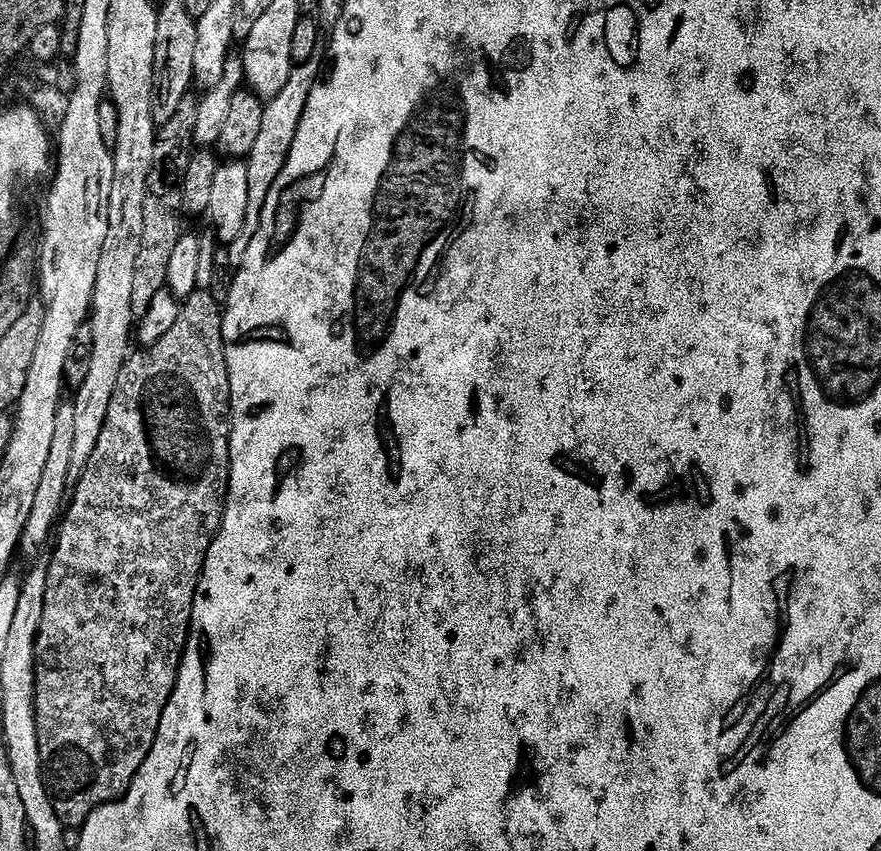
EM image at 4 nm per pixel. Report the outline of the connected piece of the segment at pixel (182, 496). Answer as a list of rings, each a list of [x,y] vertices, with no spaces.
[[[208,290],[191,292],[183,301],[180,317],[163,335],[162,340],[145,347],[140,353],[137,351],[129,355],[128,361],[122,366],[122,374],[118,374],[118,386],[114,386],[114,398],[110,398],[106,426],[102,426],[102,435],[98,437],[98,446],[90,462],[75,481],[70,503],[54,536],[52,561],[46,564],[46,608],[42,610],[42,626],[36,639],[36,721],[48,793],[52,795],[58,818],[68,830],[83,828],[94,810],[111,800],[119,800],[132,785],[132,779],[138,774],[142,762],[146,762],[180,673],[184,647],[188,645],[188,630],[192,627],[192,607],[206,554],[224,520],[224,506],[228,499],[228,471],[232,465],[232,395],[224,353],[224,309],[221,301],[216,301],[212,294]]]

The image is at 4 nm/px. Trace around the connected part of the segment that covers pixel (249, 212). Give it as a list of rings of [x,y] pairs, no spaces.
[[[321,45],[314,50],[314,57],[310,58],[309,62],[294,66],[290,78],[286,78],[286,86],[282,86],[282,91],[265,103],[258,139],[254,142],[254,150],[250,150],[250,154],[246,157],[248,173],[250,174],[250,207],[246,210],[246,226],[242,230],[242,234],[238,234],[236,241],[227,249],[228,256],[233,262],[244,259],[246,250],[258,230],[262,210],[266,206],[266,198],[270,194],[270,190],[274,190],[274,182],[278,182],[278,174],[282,174],[282,166],[286,166],[290,146],[294,146],[298,122],[301,121],[302,114],[305,113],[306,102],[309,101],[314,86],[321,79],[326,62],[325,52],[325,47]]]

